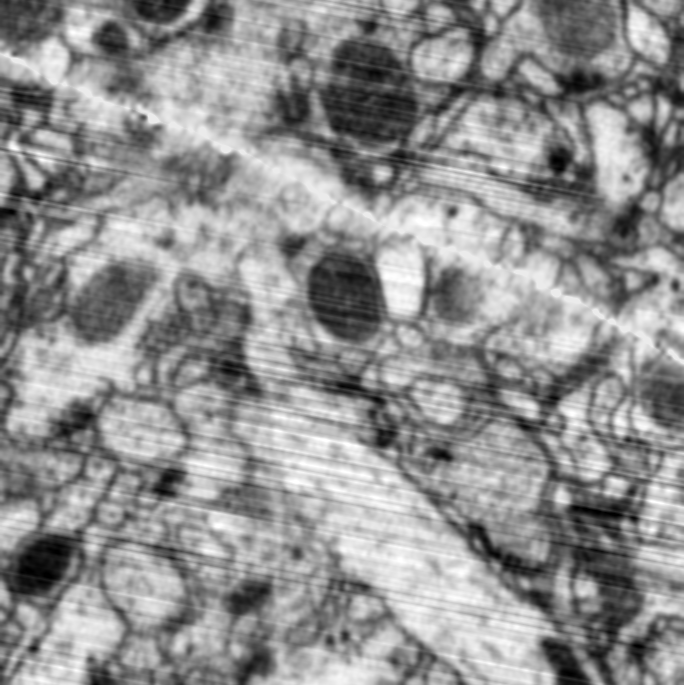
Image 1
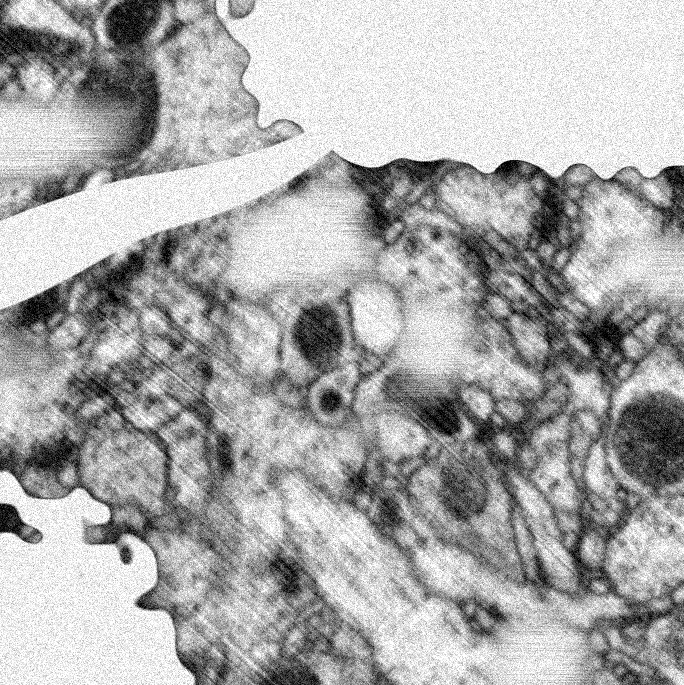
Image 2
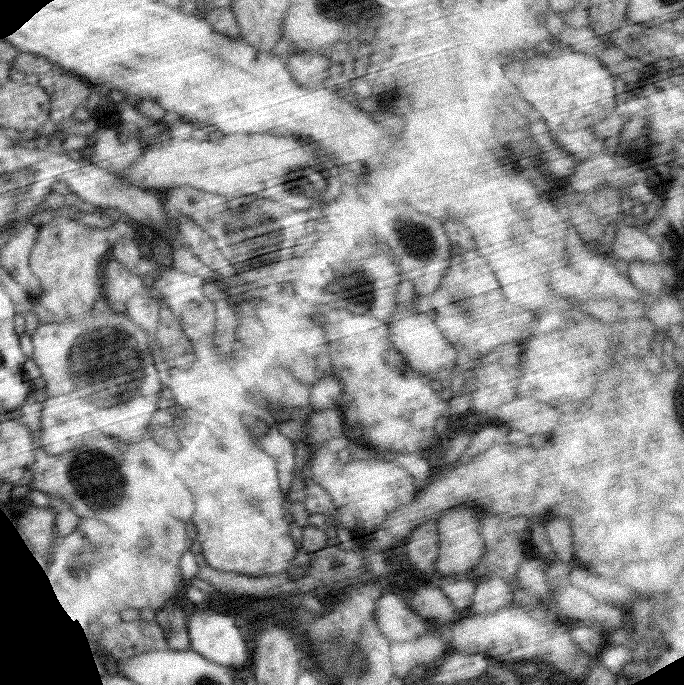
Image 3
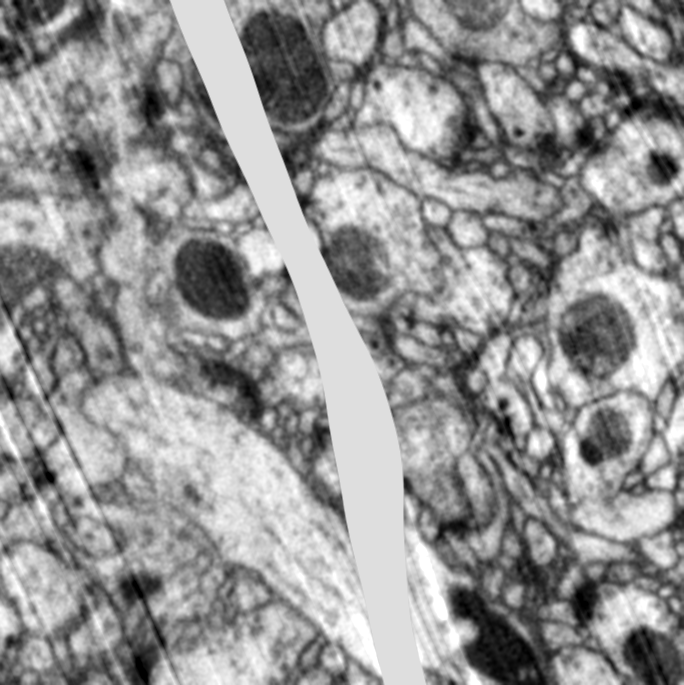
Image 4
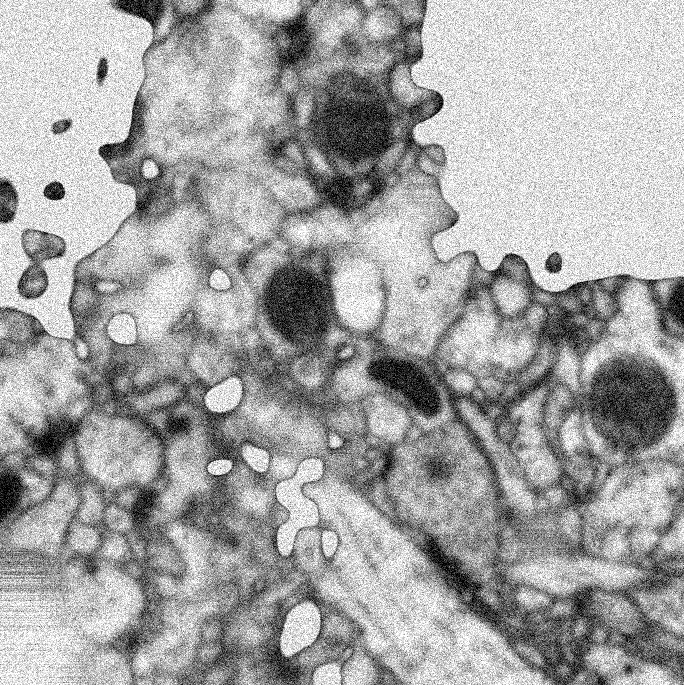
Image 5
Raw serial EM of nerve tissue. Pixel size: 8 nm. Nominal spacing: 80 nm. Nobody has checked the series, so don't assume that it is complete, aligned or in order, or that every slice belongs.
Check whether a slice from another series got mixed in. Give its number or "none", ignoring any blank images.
none

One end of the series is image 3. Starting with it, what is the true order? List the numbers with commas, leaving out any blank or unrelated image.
3, 2, 5, 1, 4

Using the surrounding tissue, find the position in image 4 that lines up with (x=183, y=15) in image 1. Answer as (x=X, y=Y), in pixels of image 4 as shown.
(x=55, y=18)

